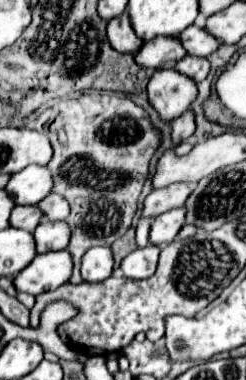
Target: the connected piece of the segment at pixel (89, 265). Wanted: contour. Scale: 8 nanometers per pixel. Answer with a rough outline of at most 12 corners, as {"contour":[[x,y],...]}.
{"contour":[[91,248],[81,260],[83,282],[111,276],[111,248]]}

